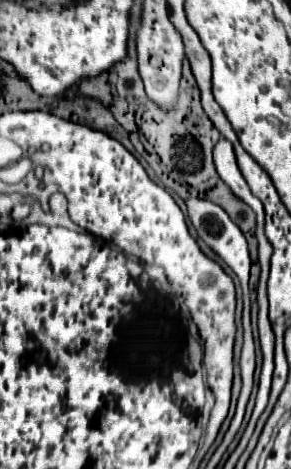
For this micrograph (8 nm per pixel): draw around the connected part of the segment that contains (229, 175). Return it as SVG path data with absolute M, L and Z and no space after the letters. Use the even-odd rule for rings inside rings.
M219 139L219 143L215 145L213 149L215 153L215 167L217 167L217 173L219 177L227 183L227 187L233 191L235 197L239 197L241 201L245 201L256 215L256 230L255 235L258 241L258 263L259 263L259 251L269 251L267 253L267 267L270 271L270 259L273 253L272 245L269 243L265 235L265 211L263 204L249 189L247 181L243 179L239 167L237 167L237 161L235 161L235 153L233 153L233 147L227 139Z

